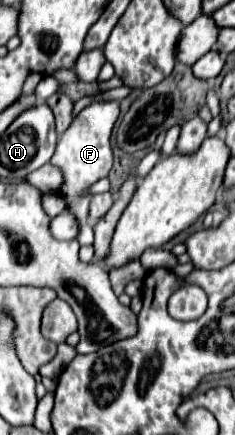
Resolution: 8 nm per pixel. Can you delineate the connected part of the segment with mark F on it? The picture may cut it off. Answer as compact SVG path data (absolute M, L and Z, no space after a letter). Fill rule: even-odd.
M106 101L106 103L92 103L86 109L82 109L72 125L68 127L68 131L60 137L54 157L50 159L50 165L58 167L62 171L64 183L58 189L58 195L62 197L62 201L66 203L66 209L76 217L78 225L80 225L80 233L76 237L76 241L80 245L92 245L94 243L94 231L88 225L88 207L92 201L92 193L88 193L88 189L102 177L108 175L108 171L112 169L112 161L114 161L114 153L112 153L112 129L114 123L118 119L118 103L116 101Z

